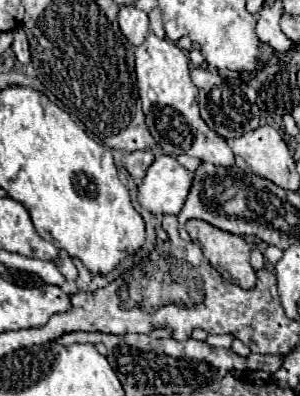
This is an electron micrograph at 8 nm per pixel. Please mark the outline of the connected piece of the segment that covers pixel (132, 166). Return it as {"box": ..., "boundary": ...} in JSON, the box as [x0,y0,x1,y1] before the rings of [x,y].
{"box":[125,150,153,180],"boundary":[[[139,150],[125,156],[125,168],[135,180],[141,180],[145,176],[145,170],[151,166],[151,162],[153,162],[151,150]]]}

